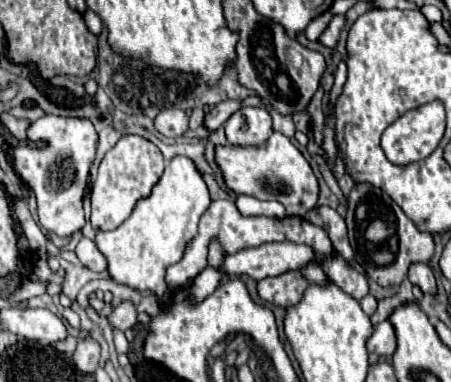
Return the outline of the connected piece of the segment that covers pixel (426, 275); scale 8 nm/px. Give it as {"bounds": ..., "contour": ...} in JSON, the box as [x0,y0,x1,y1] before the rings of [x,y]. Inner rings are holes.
{"bounds":[407,263,435,293],"contour":[[[413,263],[407,277],[413,285],[419,285],[423,293],[435,293],[435,275],[427,263]]]}

